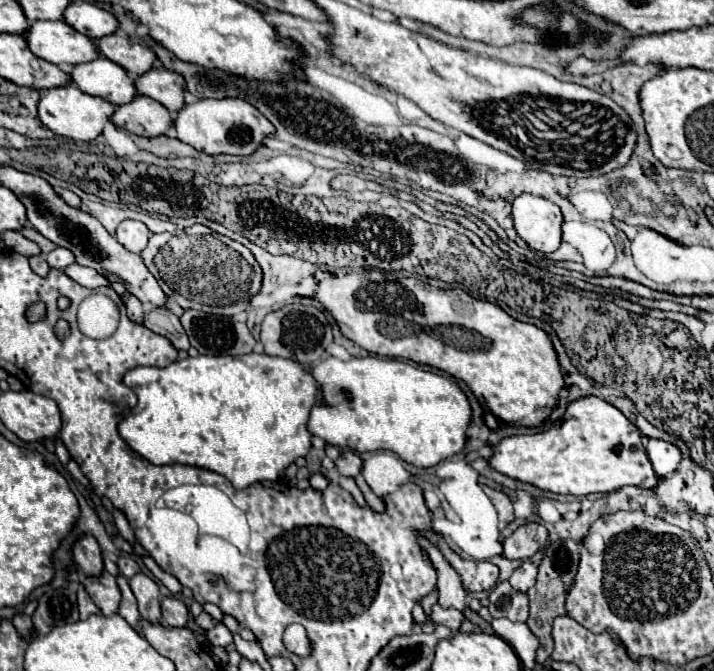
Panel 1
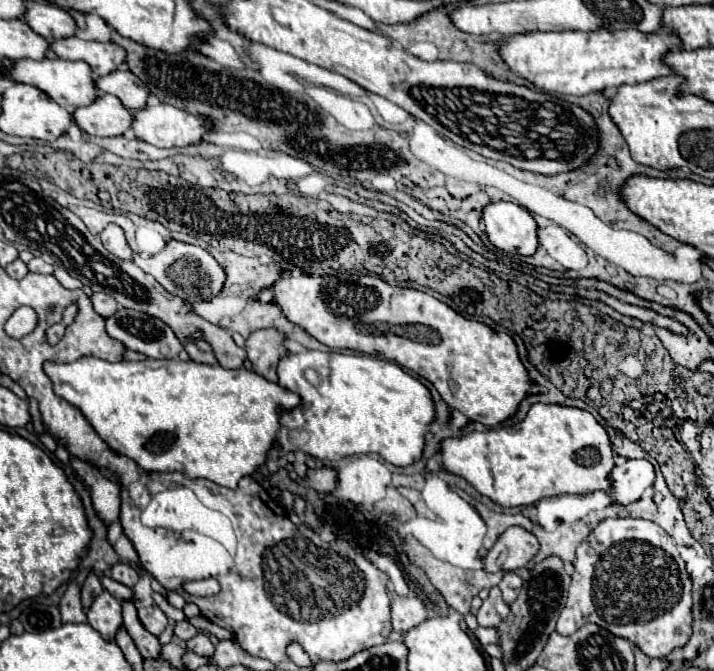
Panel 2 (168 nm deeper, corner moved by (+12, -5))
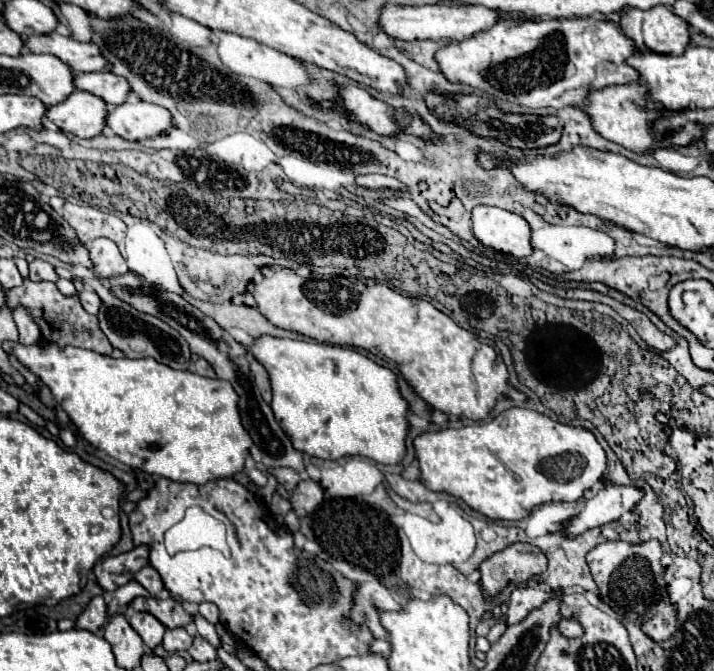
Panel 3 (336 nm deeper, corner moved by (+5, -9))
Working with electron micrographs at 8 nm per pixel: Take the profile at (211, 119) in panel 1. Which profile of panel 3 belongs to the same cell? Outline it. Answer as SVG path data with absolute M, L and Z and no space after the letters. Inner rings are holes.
M137 100L123 102L123 106L107 108L107 126L125 140L143 140L161 136L173 126L171 114L155 104Z

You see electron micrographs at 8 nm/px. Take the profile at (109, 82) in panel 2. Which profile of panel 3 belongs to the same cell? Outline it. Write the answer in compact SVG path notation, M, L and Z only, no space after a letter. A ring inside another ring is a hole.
M107 70L73 74L73 82L75 82L75 88L103 98L103 102L107 106L123 104L129 94L129 84L123 78L119 78Z

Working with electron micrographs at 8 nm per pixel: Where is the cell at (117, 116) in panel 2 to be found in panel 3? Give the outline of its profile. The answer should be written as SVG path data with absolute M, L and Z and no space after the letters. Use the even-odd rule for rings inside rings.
M73 90L59 106L47 106L45 118L59 122L65 132L79 138L99 136L105 126L105 102L85 90Z

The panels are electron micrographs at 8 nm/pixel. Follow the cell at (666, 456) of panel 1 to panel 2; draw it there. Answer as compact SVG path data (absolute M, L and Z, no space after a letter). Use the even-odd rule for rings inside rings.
M616 458L616 466L610 472L610 480L614 484L610 490L614 502L630 504L636 502L654 484L656 472L650 460L626 458L618 462Z

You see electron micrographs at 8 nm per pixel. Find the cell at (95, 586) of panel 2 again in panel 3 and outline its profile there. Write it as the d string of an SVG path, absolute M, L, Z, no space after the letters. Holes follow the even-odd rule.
M95 596L89 606L83 610L83 614L75 620L75 628L77 630L91 630L93 634L99 632L105 624L107 624L109 616L107 616L107 604L101 596Z

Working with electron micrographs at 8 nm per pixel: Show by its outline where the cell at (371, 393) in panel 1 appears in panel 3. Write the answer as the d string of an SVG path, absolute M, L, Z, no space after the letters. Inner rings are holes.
M259 336L251 344L245 344L245 350L255 358L271 378L275 420L283 426L283 432L291 438L295 450L305 452L315 458L337 460L341 456L365 456L379 464L397 464L405 456L405 438L409 430L407 412L409 406L401 398L401 392L395 382L395 374L389 368L383 368L359 354L353 348L289 340L277 336Z

